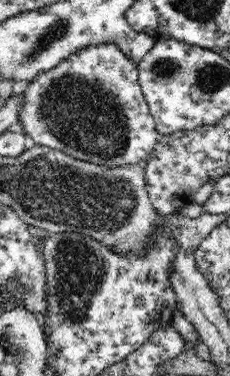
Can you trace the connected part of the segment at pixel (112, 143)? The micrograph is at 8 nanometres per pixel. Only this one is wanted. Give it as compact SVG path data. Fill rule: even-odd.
M108 40L102 43L90 43L78 51L72 52L66 59L62 60L56 67L48 68L46 71L39 72L34 76L34 79L28 80L24 92L21 94L21 108L18 113L18 121L22 124L23 133L28 133L34 143L38 145L47 145L52 149L63 151L66 155L79 159L88 163L98 163L102 165L110 164L114 167L115 164L132 164L140 163L145 165L150 159L151 148L155 143L158 143L158 132L155 128L155 121L149 110L149 105L145 100L145 94L141 90L139 83L139 68L136 60L132 56L128 56L116 42Z

